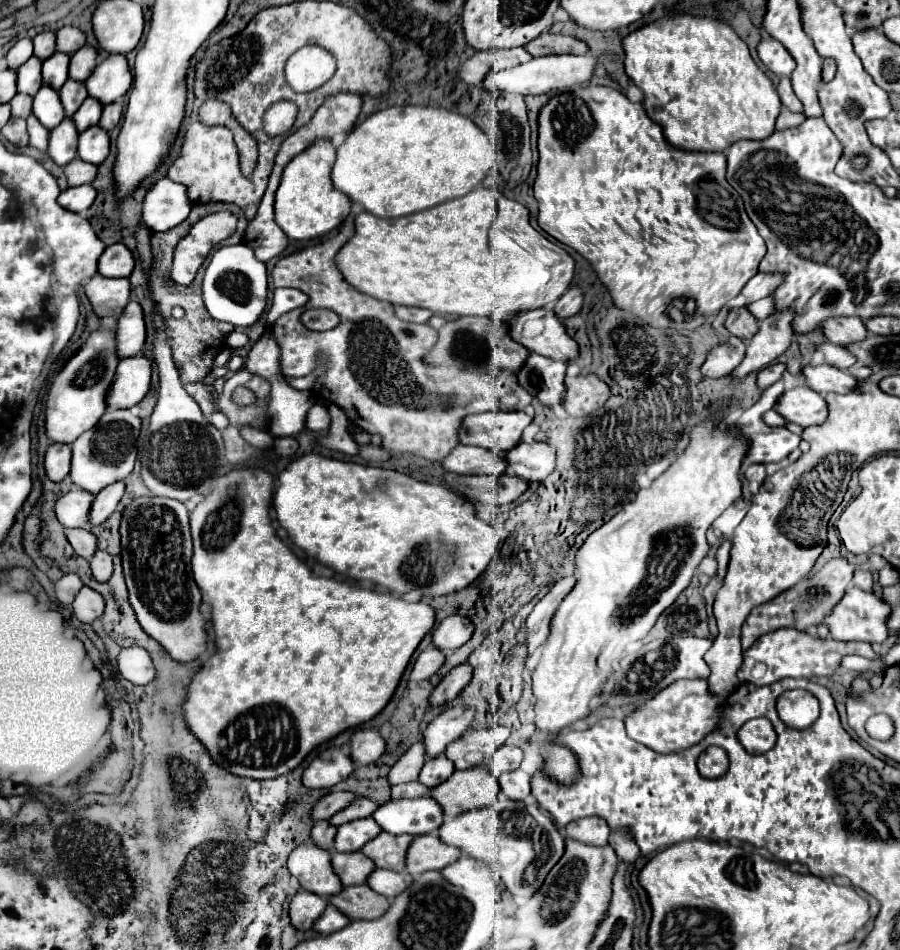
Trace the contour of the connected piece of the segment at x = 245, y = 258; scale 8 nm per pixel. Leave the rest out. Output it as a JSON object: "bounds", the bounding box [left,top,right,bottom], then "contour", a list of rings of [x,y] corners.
{"bounds":[202,244,268,328],"contour":[[[246,244],[222,246],[210,258],[210,264],[202,282],[202,300],[208,314],[216,320],[230,322],[236,328],[252,326],[266,308],[268,296],[268,274],[264,262],[256,260],[252,248]]]}

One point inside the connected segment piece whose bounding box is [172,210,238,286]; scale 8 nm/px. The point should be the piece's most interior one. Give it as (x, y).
(191, 251)

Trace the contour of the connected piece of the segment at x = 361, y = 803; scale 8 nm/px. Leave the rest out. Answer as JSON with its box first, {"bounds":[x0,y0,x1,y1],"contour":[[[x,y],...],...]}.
{"bounds":[330,798,378,826],"contour":[[[356,798],[348,808],[340,810],[336,816],[330,818],[330,824],[332,826],[340,826],[340,824],[346,824],[346,822],[352,822],[352,820],[360,820],[360,818],[368,818],[374,814],[374,810],[378,808],[376,802],[368,800],[368,798]]]}

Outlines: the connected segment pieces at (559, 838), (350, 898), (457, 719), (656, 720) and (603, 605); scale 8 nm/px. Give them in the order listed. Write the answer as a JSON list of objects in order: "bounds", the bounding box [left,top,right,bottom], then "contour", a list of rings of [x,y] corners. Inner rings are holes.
[{"bounds":[438,802,564,898],"contour":[[[510,802],[506,810],[500,812],[496,806],[464,812],[456,818],[446,818],[438,830],[438,838],[444,844],[460,848],[462,854],[486,862],[490,872],[508,886],[512,896],[530,898],[548,876],[550,868],[564,854],[564,836],[556,830],[548,814],[542,814],[536,806],[526,806],[524,802]],[[538,856],[538,864],[532,864]],[[532,868],[532,876],[526,872]]]},{"bounds":[330,884,390,920],"contour":[[[368,884],[344,888],[338,896],[332,896],[330,902],[352,920],[380,918],[390,906],[388,898],[380,896],[378,892],[372,892],[372,888],[368,888]]]},{"bounds":[422,708,474,760],"contour":[[[448,708],[440,716],[436,716],[424,730],[422,742],[426,748],[426,760],[444,754],[444,748],[452,740],[458,740],[470,728],[472,718],[474,718],[472,708]]]},{"bounds":[626,680,722,752],"contour":[[[678,680],[664,688],[660,696],[654,696],[630,716],[626,716],[626,732],[632,740],[642,742],[654,752],[680,752],[698,744],[716,726],[718,708],[722,708],[722,702],[718,696],[708,692],[706,680]]]},{"bounds":[532,420,748,784],"contour":[[[712,420],[698,424],[690,434],[690,446],[678,460],[652,482],[650,488],[638,492],[634,502],[628,502],[610,522],[592,532],[584,546],[576,554],[576,586],[560,604],[550,636],[544,644],[542,658],[532,674],[532,690],[536,694],[536,726],[538,734],[532,736],[532,744],[544,758],[544,770],[560,784],[572,784],[578,776],[576,756],[558,744],[552,744],[548,736],[574,720],[586,716],[590,700],[598,696],[602,684],[612,672],[612,662],[622,656],[628,642],[642,640],[658,616],[678,598],[678,594],[690,584],[696,566],[708,554],[706,530],[708,526],[742,496],[740,464],[748,450],[746,440],[720,430]]]}]

